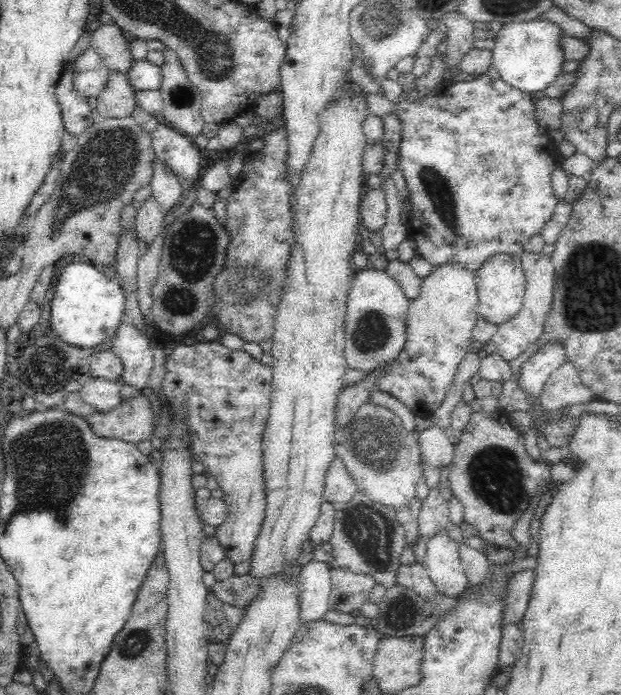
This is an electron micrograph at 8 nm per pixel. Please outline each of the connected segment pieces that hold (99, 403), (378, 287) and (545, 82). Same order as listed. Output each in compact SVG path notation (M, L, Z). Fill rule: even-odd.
M92 377L84 382L80 387L79 393L83 401L92 405L96 410L102 412L115 409L120 404L121 383L108 380L104 377Z
M368 266L354 273L344 324L344 356L348 368L368 372L378 365L386 366L386 362L398 358L405 345L410 301L398 280L388 274L388 271Z
M544 20L512 22L497 26L494 34L496 44L492 48L492 65L498 69L500 79L509 86L524 90L528 94L544 91L556 79L561 70L562 51L558 47L558 38L562 32L554 24Z

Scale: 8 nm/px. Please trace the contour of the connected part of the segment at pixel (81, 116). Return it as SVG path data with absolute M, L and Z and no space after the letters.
M74 62L65 64L62 76L57 83L57 97L64 128L78 136L84 132L96 119L96 115L88 105L88 97L82 95L74 83Z

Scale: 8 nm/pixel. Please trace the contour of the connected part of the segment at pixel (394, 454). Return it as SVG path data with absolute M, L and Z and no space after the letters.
M368 401L360 406L350 422L337 429L334 438L335 455L348 469L353 481L358 486L358 492L369 500L394 509L394 511L406 509L415 500L415 489L421 478L419 462L422 460L417 434L404 429L400 417L392 410Z

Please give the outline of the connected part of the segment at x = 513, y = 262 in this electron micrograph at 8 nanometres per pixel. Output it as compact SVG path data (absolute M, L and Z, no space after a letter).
M498 253L491 256L484 264L476 270L478 276L478 295L480 298L479 312L492 324L499 325L514 318L523 305L526 291L526 277L520 259L506 253Z

